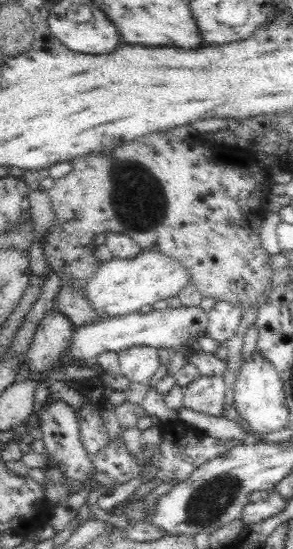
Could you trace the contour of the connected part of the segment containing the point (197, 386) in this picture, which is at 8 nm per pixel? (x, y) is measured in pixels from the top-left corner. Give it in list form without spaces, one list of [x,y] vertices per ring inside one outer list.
[[[198,375],[184,387],[182,407],[210,416],[219,416],[224,408],[226,395],[227,387],[223,375]]]

